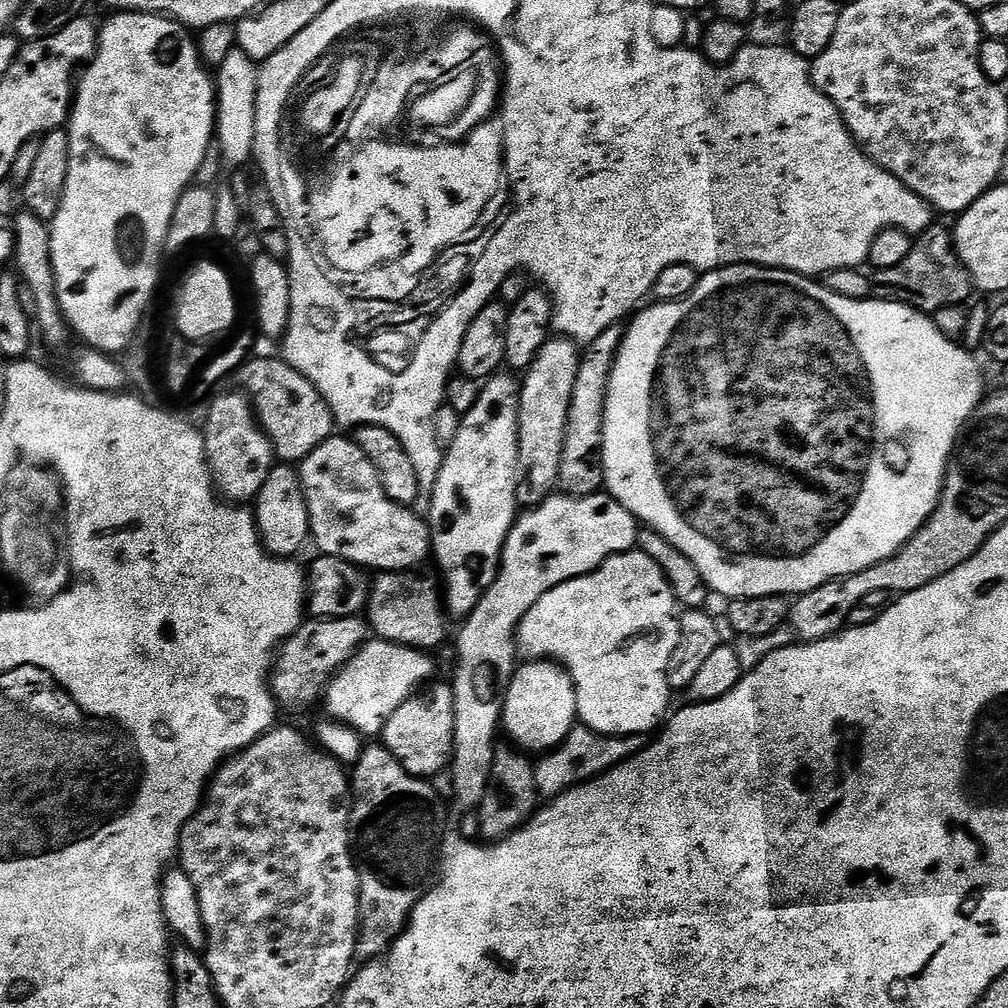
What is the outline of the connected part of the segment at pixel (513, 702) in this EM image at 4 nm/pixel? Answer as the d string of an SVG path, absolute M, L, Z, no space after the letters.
M538 659L531 663L521 663L512 676L508 693L504 696L502 732L525 753L547 754L567 738L572 728L577 727L576 688L559 664Z

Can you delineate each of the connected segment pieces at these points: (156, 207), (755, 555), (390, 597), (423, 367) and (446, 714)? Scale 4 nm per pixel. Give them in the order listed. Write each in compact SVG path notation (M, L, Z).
M116 12L109 15L105 24L99 29L100 47L90 63L83 69L74 92L70 115L66 121L66 131L70 138L70 162L66 174L66 190L60 203L58 214L50 222L52 234L52 265L56 275L56 297L60 311L71 331L81 336L83 343L100 352L120 354L128 348L146 320L144 311L156 292L156 283L160 280L160 259L166 256L170 218L174 218L174 206L178 198L196 179L198 166L206 158L208 149L214 144L216 126L216 89L213 77L203 60L193 33L184 25L169 20L167 16L157 16L155 12Z
M732 264L728 268L716 268L713 272L705 272L686 298L652 302L644 307L631 317L632 325L630 323L627 325L608 383L608 393L604 403L604 441L602 442L604 488L610 496L622 502L622 506L626 506L626 510L630 510L630 514L636 517L645 529L662 534L662 538L666 538L670 546L682 550L682 554L686 554L686 558L694 562L698 574L702 574L702 578L715 595L717 592L728 600L759 596L795 598L802 592L814 590L831 580L840 580L843 576L853 576L890 558L899 548L907 544L910 538L914 538L917 530L936 513L944 489L944 476L948 473L948 462L952 459L952 453L955 452L962 433L967 429L969 420L975 414L980 401L984 399L986 389L984 389L984 376L980 373L975 358L972 357L975 355L969 349L957 346L953 341L948 340L946 334L938 330L931 315L921 312L919 308L911 308L909 304L895 304L889 300L842 298L811 276L802 276L799 272L787 272L781 268L763 268L757 264Z
M415 571L407 572L380 572L371 581L368 594L368 607L366 609L366 623L379 639L388 640L391 644L405 644L408 648L433 650L448 636L449 617L442 614L442 596L438 591L438 584L427 580L424 576L416 576Z
M443 307L435 315L434 326L424 328L419 333L416 341L419 353L416 355L416 364L412 364L412 372L408 372L408 376L400 376L400 380L392 380L382 374L382 370L378 370L363 354L355 350L344 352L344 356L340 356L340 364L296 364L292 367L315 386L318 394L322 394L337 425L380 426L382 430L390 430L390 434L398 438L400 445L407 448L410 463L414 465L414 474L418 474L420 487L420 496L416 500L414 511L416 515L423 517L428 516L432 505L434 482L438 482L445 453L445 449L436 441L434 418L441 404L445 403L450 379L448 368L456 368L456 355L468 329L465 324L452 324L452 312Z
M451 683L435 684L418 690L410 699L402 702L402 706L390 714L382 733L384 747L394 754L394 758L398 758L398 762L411 776L435 778L449 767L452 759L454 694Z

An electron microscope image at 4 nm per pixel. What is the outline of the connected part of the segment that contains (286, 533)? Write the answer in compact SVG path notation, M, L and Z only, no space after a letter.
M284 462L272 467L266 482L262 482L262 490L258 490L256 495L254 515L256 529L264 544L265 552L285 558L299 557L298 554L303 550L304 543L309 543L312 527L306 498L300 485L300 473L295 467Z

